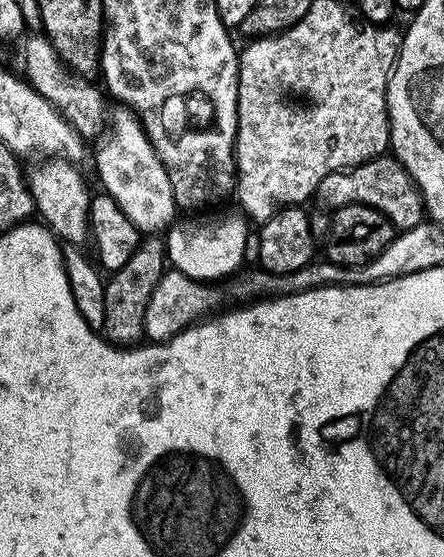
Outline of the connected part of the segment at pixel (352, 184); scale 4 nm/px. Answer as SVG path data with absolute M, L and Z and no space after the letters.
M381 155L372 161L363 161L360 165L354 165L351 169L339 169L326 175L326 179L318 183L314 197L315 200L321 201L317 201L321 206L332 211L341 209L343 205L374 207L379 213L386 215L398 231L421 224L426 217L424 200L421 199L420 191L413 183L412 176L392 155Z

